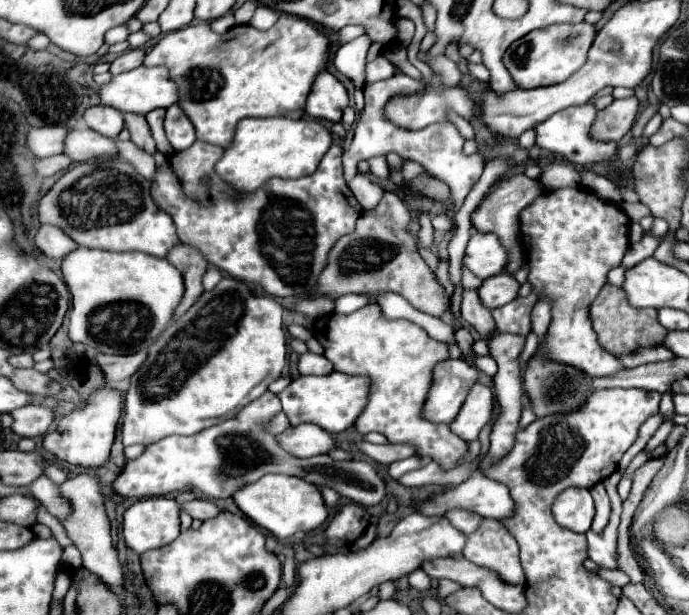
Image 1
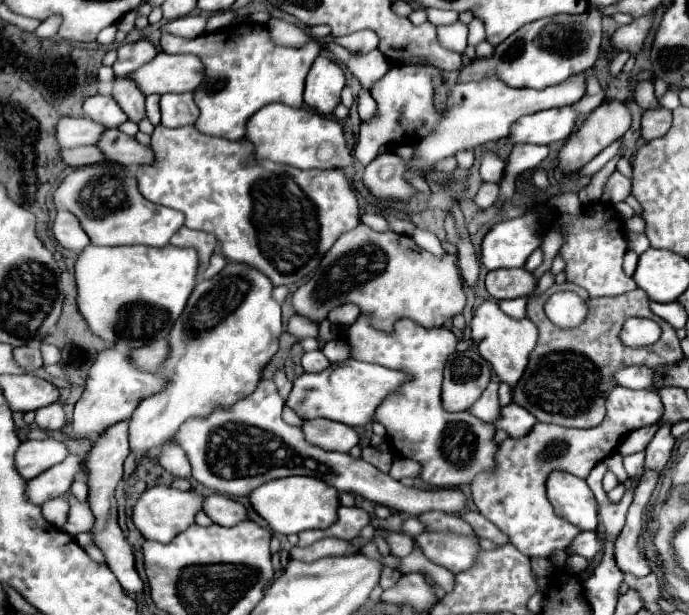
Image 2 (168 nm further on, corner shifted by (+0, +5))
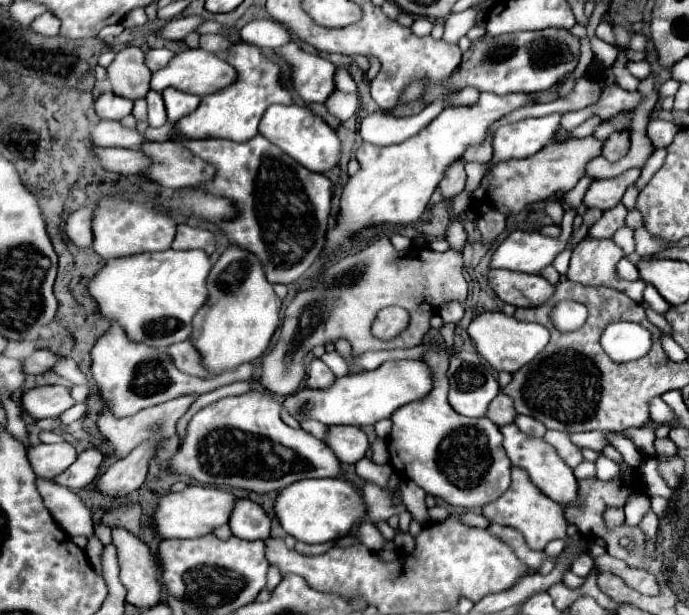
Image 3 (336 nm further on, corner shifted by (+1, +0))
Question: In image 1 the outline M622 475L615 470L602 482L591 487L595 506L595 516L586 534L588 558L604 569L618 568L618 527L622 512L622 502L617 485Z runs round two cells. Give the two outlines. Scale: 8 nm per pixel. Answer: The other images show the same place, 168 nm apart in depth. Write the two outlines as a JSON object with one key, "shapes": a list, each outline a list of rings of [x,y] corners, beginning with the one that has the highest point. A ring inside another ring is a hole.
{"shapes":[[[[615,470],[612,475],[602,481],[611,504],[610,518],[603,531],[589,530],[586,534],[588,558],[593,560],[598,567],[610,570],[618,568],[618,527],[623,500],[619,497],[617,485],[621,478],[622,475]]],[[[603,482],[597,483],[597,485],[591,487],[589,491],[591,492],[596,510],[590,530],[600,532],[603,531],[603,528],[605,528],[605,526],[607,526],[610,518],[610,500],[608,493],[603,486]]]]}

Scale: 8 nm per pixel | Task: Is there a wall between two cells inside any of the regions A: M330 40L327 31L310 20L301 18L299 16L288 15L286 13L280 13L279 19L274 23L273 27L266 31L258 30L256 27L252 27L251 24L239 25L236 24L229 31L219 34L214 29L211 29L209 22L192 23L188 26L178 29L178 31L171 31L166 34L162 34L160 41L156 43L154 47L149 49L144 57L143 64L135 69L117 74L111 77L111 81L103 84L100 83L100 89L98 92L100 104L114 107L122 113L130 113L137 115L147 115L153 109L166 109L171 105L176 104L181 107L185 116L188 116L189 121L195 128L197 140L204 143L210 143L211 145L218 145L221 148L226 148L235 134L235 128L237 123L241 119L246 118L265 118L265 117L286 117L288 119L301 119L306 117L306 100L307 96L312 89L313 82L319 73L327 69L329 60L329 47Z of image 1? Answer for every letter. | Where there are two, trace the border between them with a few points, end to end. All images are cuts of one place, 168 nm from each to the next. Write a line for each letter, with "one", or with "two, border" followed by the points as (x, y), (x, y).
A: two, border (142, 65), (161, 65), (165, 68), (176, 87), (176, 103)

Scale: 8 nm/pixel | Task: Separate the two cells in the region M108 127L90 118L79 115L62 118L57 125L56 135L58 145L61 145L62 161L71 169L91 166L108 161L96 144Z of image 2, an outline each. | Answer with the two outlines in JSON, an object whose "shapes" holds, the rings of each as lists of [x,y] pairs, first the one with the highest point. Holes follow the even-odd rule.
{"shapes":[[[[83,115],[64,116],[56,128],[58,145],[61,145],[62,149],[81,145],[96,145],[107,129],[108,127]]],[[[81,145],[62,149],[61,156],[64,164],[69,165],[71,169],[108,161],[108,158],[102,154],[99,146],[96,145]]]]}

